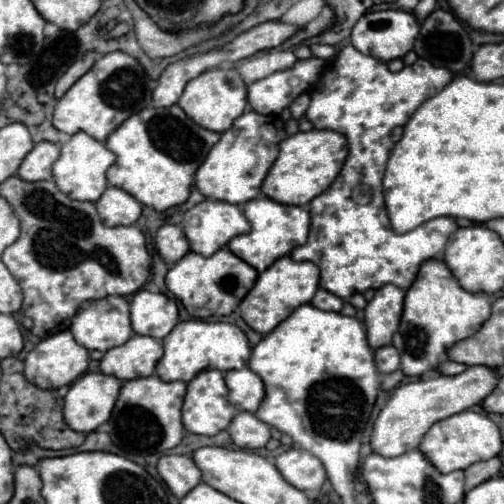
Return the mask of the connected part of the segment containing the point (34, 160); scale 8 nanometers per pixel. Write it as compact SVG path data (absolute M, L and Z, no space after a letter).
M38 142L18 168L18 176L26 182L40 182L52 178L52 164L58 160L60 148L52 142Z

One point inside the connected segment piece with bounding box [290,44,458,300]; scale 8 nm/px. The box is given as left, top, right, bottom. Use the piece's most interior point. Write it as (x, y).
(351, 241)

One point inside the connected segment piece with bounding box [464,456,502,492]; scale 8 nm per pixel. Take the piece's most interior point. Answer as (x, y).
(476, 473)

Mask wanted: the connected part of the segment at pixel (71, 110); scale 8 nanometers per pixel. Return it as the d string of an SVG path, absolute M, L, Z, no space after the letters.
M110 52L100 56L94 66L56 102L52 126L66 134L76 134L82 130L104 142L108 134L114 132L128 116L150 106L150 98L150 80L146 80L146 72L138 60L124 52Z

